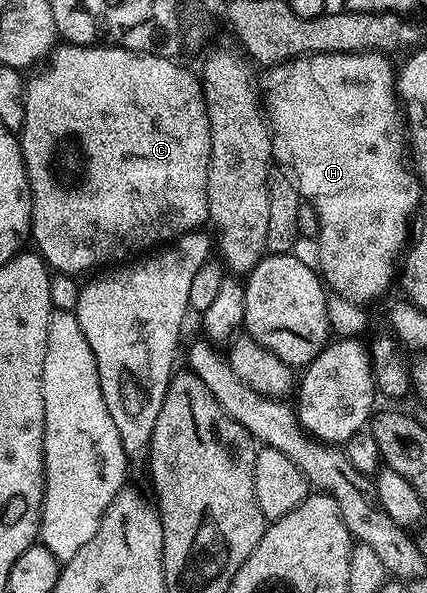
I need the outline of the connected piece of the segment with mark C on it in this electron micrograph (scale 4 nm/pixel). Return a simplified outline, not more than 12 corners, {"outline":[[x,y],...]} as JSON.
{"outline":[[61,42],[25,86],[57,274],[209,220],[200,79]]}

